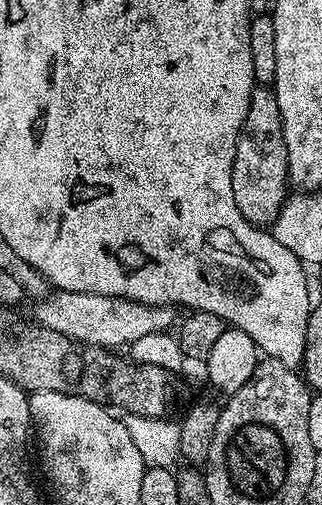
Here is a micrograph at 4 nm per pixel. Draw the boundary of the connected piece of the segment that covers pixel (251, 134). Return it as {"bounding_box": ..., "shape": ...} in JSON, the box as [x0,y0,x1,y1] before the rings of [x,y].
{"bounding_box":[232,84,289,228],"shape":[[[260,84],[250,96],[250,108],[246,108],[246,120],[236,141],[232,169],[234,204],[238,204],[238,212],[242,212],[242,216],[246,216],[246,220],[252,225],[268,228],[275,222],[289,197],[289,186],[282,112],[278,108],[275,89]]]}

